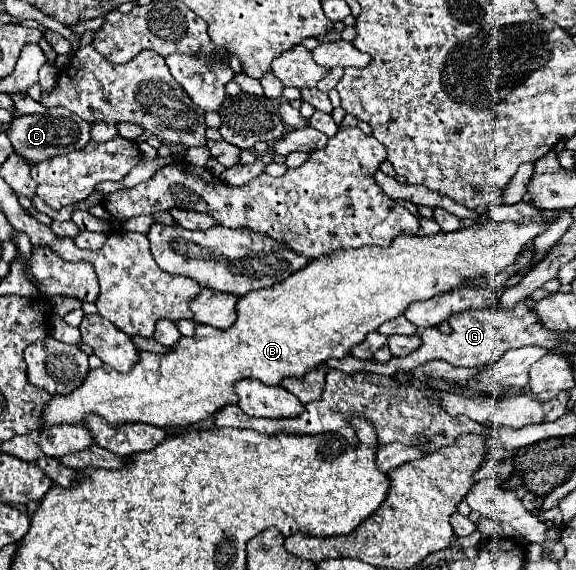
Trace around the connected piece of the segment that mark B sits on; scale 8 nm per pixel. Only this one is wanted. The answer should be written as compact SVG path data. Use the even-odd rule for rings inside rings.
M547 219L545 221L527 221L525 225L515 225L515 223L495 223L495 225L473 225L467 229L459 229L459 231L451 231L451 233L437 233L437 235L413 235L413 237L397 237L389 247L377 247L377 245L367 245L367 247L359 247L359 249L343 249L319 259L313 259L305 269L293 273L289 279L285 279L281 285L275 285L275 289L261 289L261 291L253 291L241 297L241 301L237 303L237 321L227 327L227 329L217 329L213 325L205 325L199 323L195 327L195 335L193 337L181 337L167 353L149 353L149 351L141 351L139 353L139 361L131 367L131 371L127 373L117 373L115 369L111 369L109 365L101 365L99 369L91 369L85 377L85 381L81 383L81 387L77 387L75 391L71 391L69 395L53 395L51 401L45 405L43 413L41 413L41 429L49 427L49 425L85 425L85 419L89 415L99 415L103 417L109 425L113 427L121 427L127 423L147 423L147 425L155 425L155 427L187 427L193 425L197 421L203 421L211 415L215 415L221 407L229 405L229 403L237 403L237 393L233 391L235 383L241 379L259 379L265 385L279 385L283 377L301 377L305 375L309 369L315 369L319 363L325 363L331 357L341 359L343 355L349 355L349 351L353 347L357 347L367 333L377 331L385 321L403 315L405 309L415 303L415 301L427 301L439 293L447 293L449 289L455 289L463 279L475 277L475 275L483 275L483 273L499 273L505 267L509 267L515 259L517 253L521 253L521 249L525 249L525 245L529 245L529 241L533 241L533 237L537 237L539 233L543 233L543 229L547 229Z

